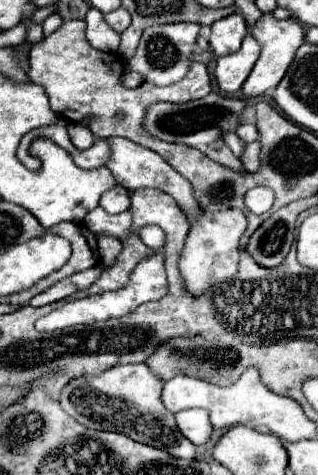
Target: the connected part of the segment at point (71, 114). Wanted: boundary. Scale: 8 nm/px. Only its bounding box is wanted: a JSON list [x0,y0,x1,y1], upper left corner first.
[28,20,210,124]

